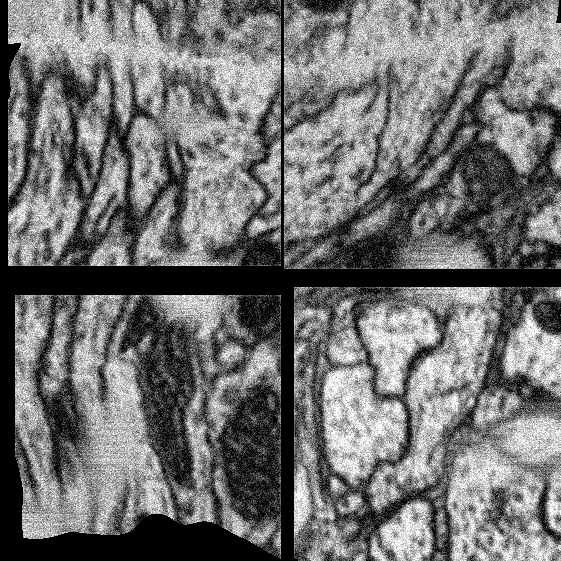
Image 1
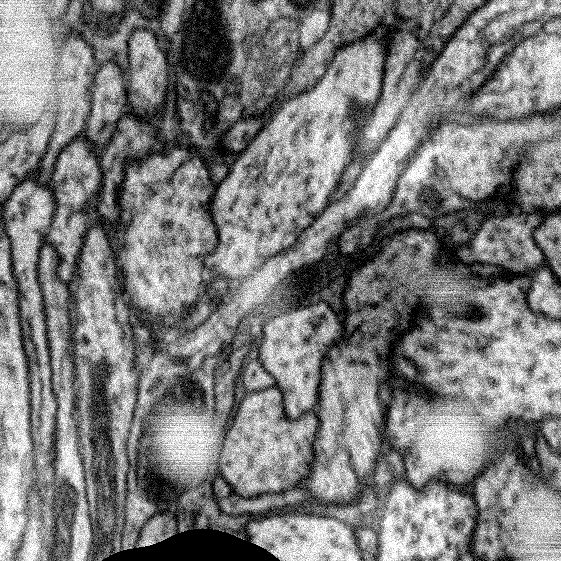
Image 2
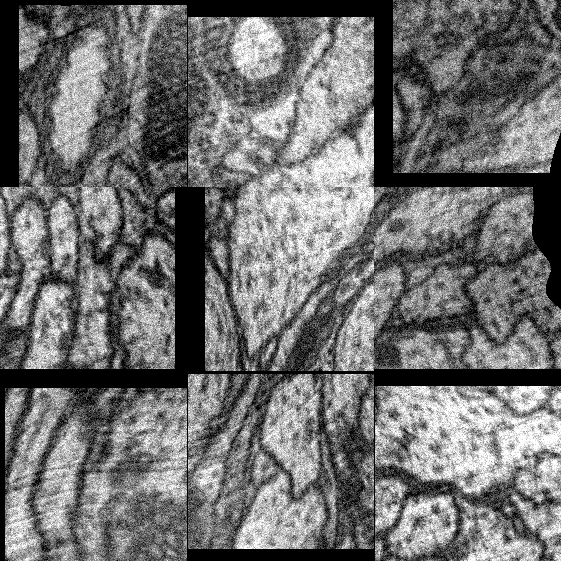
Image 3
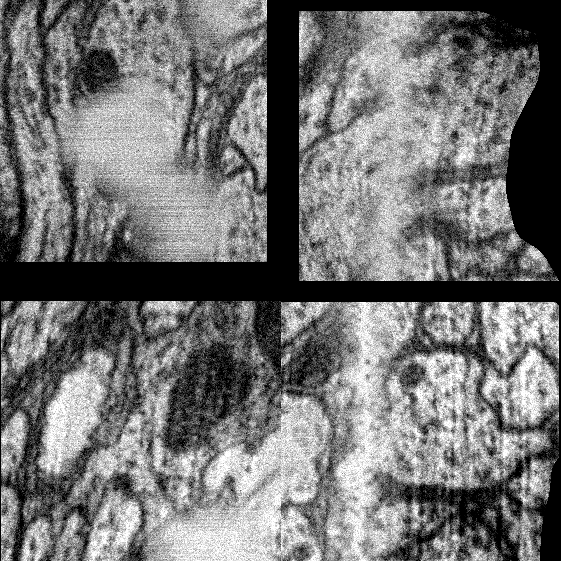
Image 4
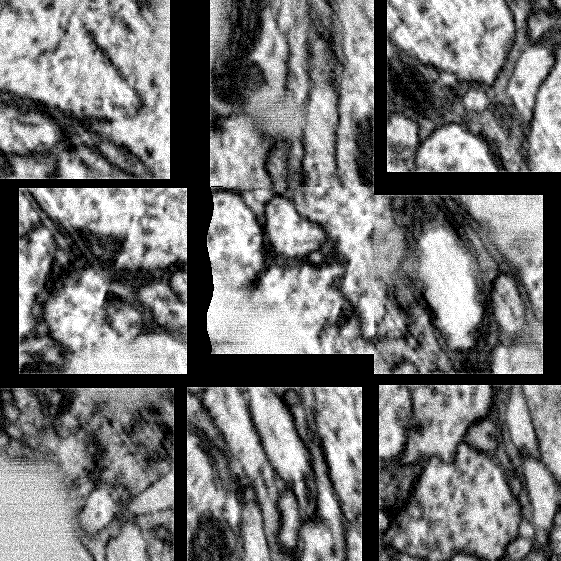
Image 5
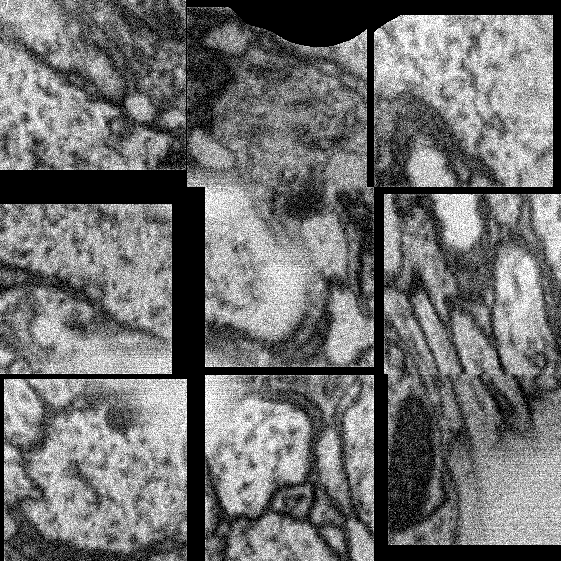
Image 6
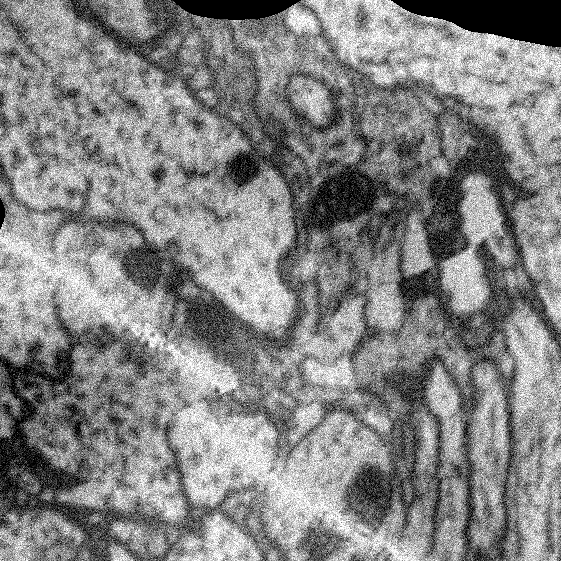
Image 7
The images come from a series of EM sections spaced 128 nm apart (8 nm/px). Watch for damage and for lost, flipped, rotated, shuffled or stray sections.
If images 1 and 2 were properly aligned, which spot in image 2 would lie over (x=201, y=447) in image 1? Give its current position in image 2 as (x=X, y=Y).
(x=122, y=429)

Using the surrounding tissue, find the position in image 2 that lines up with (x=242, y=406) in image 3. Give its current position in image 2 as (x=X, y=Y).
(x=232, y=318)

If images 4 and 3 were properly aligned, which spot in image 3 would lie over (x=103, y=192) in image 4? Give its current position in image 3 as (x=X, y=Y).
(x=82, y=552)

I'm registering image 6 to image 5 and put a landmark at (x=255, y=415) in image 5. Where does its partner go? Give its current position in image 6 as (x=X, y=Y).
(x=438, y=294)

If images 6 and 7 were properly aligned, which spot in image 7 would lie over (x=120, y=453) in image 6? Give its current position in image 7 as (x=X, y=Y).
(x=123, y=389)

